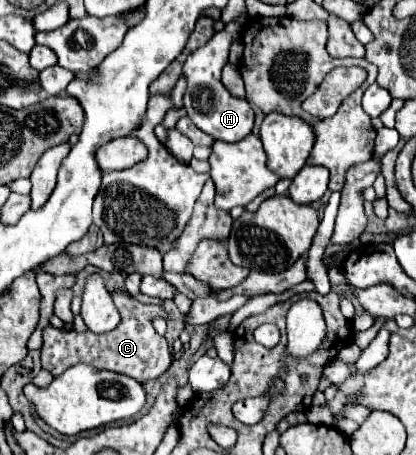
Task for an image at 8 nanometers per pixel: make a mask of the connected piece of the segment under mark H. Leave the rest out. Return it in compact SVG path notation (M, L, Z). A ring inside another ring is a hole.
M235 21L227 23L225 29L217 31L205 47L193 51L183 67L183 73L185 73L187 83L189 83L185 97L183 97L183 103L185 103L189 119L203 133L211 135L217 141L227 141L227 143L235 143L235 141L241 141L243 137L247 137L251 133L253 121L255 121L255 113L253 113L251 105L245 99L237 99L237 97L229 95L229 91L221 83L221 69L227 63L229 45L239 31L241 31L239 23L235 23Z

